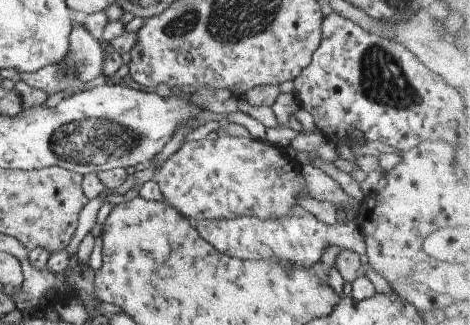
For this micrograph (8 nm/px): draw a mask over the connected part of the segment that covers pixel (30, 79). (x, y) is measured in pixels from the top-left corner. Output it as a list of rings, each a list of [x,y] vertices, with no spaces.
[[[77,18],[75,26],[71,28],[69,34],[69,53],[67,53],[59,63],[42,67],[33,73],[18,73],[16,78],[23,80],[28,86],[39,89],[39,91],[45,91],[47,95],[53,95],[55,93],[61,93],[61,91],[65,91],[65,89],[71,89],[71,91],[69,91],[71,94],[67,93],[67,95],[63,97],[63,99],[67,99],[70,95],[75,95],[75,91],[77,91],[76,93],[81,93],[82,91],[85,91],[85,89],[91,89],[90,87],[87,87],[85,83],[103,75],[105,54],[106,44],[93,37],[93,35],[81,25],[81,22],[79,22]]]

